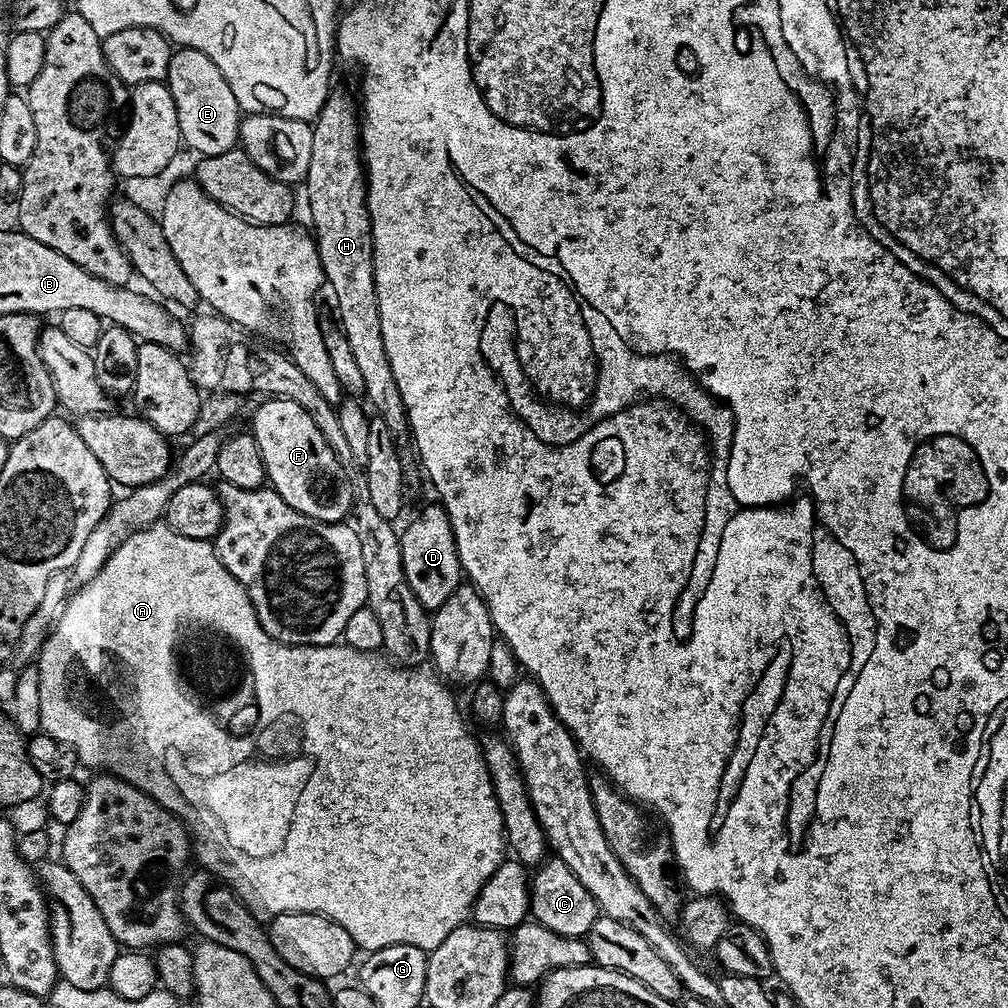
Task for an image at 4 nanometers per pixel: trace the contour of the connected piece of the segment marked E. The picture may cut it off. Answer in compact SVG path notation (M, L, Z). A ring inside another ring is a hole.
M177 47L169 60L166 79L174 106L178 110L178 126L183 147L193 148L201 157L229 152L240 138L242 113L234 98L234 90L222 78L222 70L198 49Z

